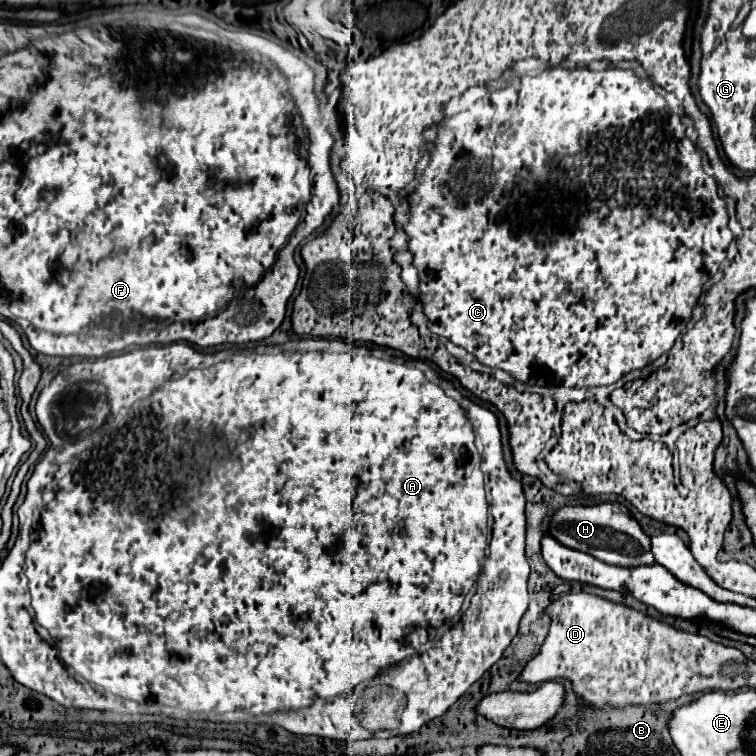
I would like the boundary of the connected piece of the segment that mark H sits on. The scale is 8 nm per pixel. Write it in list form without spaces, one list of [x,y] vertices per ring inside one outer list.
[[[598,503],[598,505],[566,505],[550,517],[548,533],[556,537],[558,543],[574,551],[588,553],[604,563],[620,567],[652,565],[654,557],[650,553],[648,535],[640,529],[638,521],[632,517],[622,503]]]

